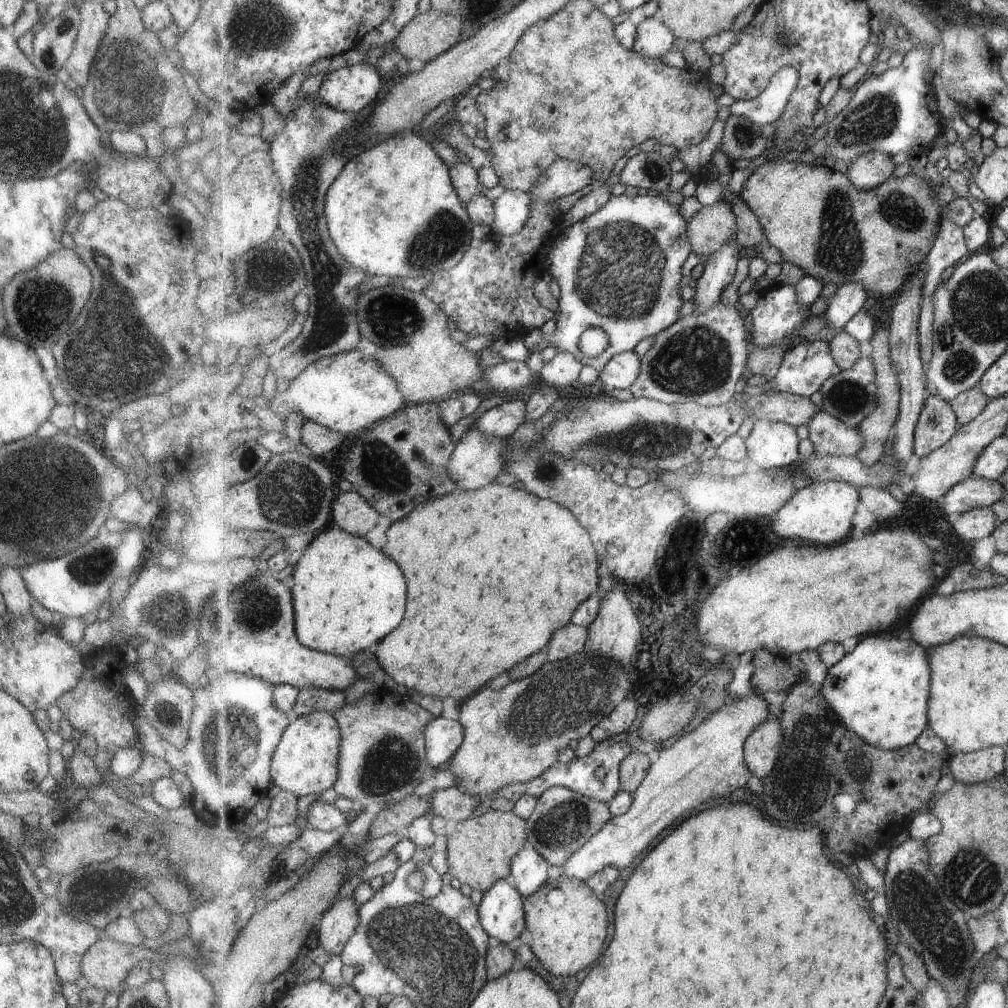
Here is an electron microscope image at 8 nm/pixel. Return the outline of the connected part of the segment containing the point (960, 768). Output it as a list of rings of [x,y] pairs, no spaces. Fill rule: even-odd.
[[[992,746],[972,753],[956,753],[948,761],[948,772],[957,783],[976,785],[1001,776],[1006,769],[1006,747]]]

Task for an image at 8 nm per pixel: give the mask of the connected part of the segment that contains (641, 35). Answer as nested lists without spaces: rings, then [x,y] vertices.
[[[655,16],[647,17],[637,25],[637,38],[633,49],[642,56],[658,59],[673,48],[676,36]]]

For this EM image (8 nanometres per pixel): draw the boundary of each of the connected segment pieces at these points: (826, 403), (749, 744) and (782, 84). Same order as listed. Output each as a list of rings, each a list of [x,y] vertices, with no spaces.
[[[860,358],[857,365],[850,369],[842,369],[837,376],[831,377],[820,390],[822,408],[829,414],[840,418],[850,427],[860,424],[874,412],[879,402],[879,387],[876,383],[876,366],[869,358]]]
[[[770,715],[750,734],[746,740],[745,754],[747,766],[754,776],[760,780],[770,776],[778,764],[783,739],[781,718],[776,718],[774,715]]]
[[[786,67],[779,70],[759,96],[734,102],[730,108],[731,114],[750,118],[760,125],[777,122],[783,116],[799,79],[800,74],[796,68]]]

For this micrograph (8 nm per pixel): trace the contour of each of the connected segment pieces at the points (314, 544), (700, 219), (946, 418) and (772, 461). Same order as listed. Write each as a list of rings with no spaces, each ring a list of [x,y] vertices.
[[[335,524],[330,525],[328,528],[316,534],[310,545],[306,548],[299,561],[293,568],[292,575],[289,580],[292,598],[294,599],[294,613],[296,634],[298,639],[306,646],[313,650],[323,651],[334,655],[352,657],[361,650],[371,648],[373,644],[379,645],[380,642],[401,626],[403,618],[405,618],[405,608],[408,603],[408,580],[406,574],[402,571],[402,567],[398,565],[392,558],[389,558],[382,549],[377,549],[372,546],[366,537],[359,537],[358,535],[351,534]]]
[[[722,201],[701,207],[687,222],[694,252],[707,257],[731,243],[738,234],[738,216]]]
[[[938,394],[925,401],[914,440],[914,454],[921,460],[946,445],[959,432],[958,415],[953,407]]]
[[[759,419],[746,438],[748,459],[761,469],[787,469],[803,458],[800,441],[793,425]]]

